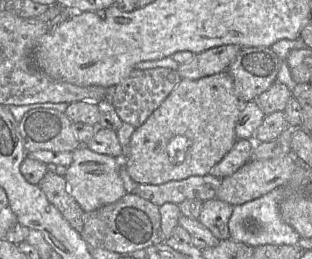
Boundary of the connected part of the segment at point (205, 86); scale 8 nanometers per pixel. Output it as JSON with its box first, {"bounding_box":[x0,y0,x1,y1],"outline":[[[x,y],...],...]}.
{"bounding_box":[120,71,243,185],"outline":[[[227,71],[197,80],[181,79],[179,84],[172,90],[161,105],[148,117],[145,123],[135,129],[131,137],[128,156],[120,160],[120,162],[125,166],[129,176],[139,185],[161,185],[170,181],[181,181],[192,176],[204,176],[210,174],[213,167],[223,159],[237,141],[235,126],[237,124],[242,105],[243,104],[241,104],[235,94],[233,79]]]}

